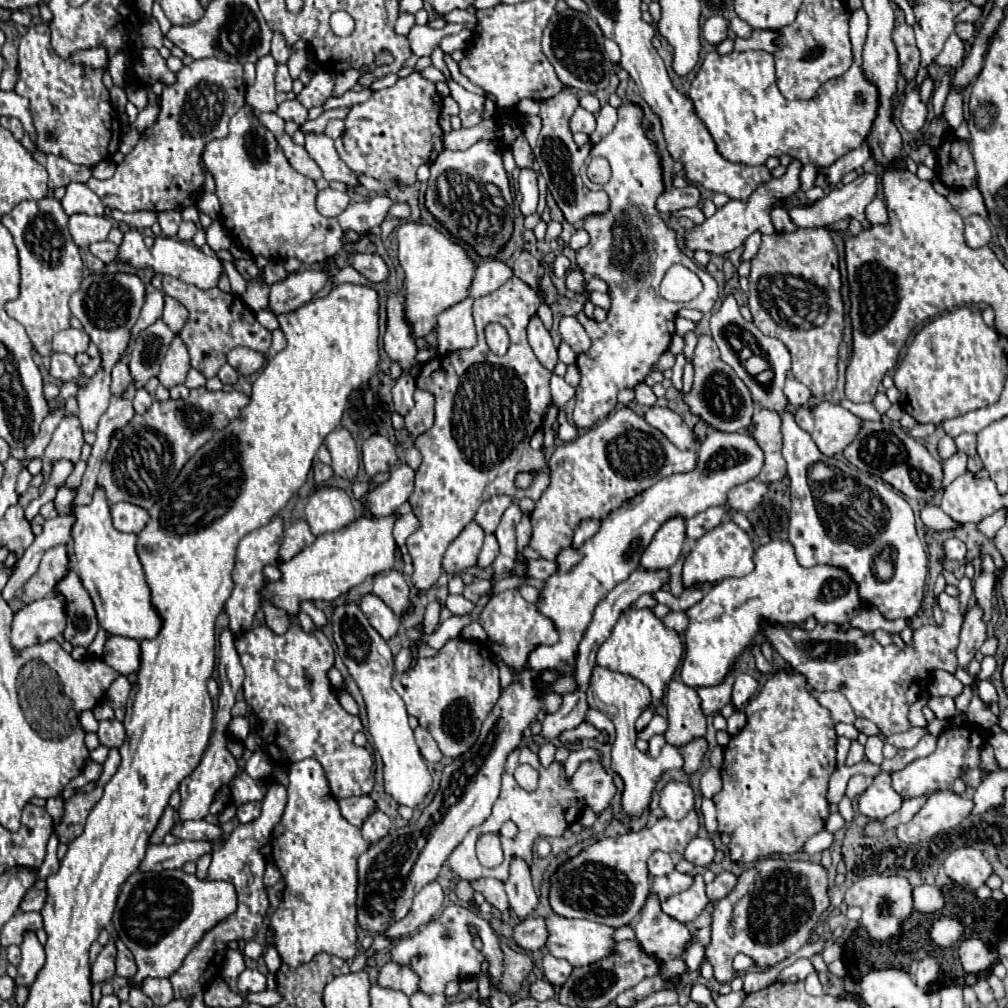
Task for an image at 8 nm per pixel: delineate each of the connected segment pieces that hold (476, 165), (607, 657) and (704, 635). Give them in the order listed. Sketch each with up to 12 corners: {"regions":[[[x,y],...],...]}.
{"regions":[[[491,141],[443,151],[425,205],[479,255],[513,233],[513,197]],[[651,609],[621,613],[597,665],[639,679],[659,707],[683,657],[681,637]],[[755,551],[685,611],[681,681],[723,683],[763,625],[847,623],[843,569]]]}

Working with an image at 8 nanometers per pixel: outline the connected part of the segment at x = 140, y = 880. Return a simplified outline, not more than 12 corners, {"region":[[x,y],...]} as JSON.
{"region":[[135,871],[113,929],[137,973],[171,977],[235,913],[229,881]]}

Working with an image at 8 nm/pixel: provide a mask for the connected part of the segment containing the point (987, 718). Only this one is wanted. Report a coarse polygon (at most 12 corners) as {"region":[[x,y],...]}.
{"region":[[977,691],[967,711],[967,719],[979,729],[991,729],[997,717]]}

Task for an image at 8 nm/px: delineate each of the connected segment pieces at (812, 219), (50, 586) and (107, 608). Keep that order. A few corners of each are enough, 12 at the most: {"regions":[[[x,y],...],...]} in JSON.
{"regions":[[[859,175],[815,203],[795,205],[799,229],[829,227],[855,217],[869,227],[865,207],[877,193],[877,177]],[[67,547],[49,549],[25,583],[23,603],[55,591],[67,575]],[[103,489],[77,507],[79,577],[101,627],[155,639],[159,613]]]}

